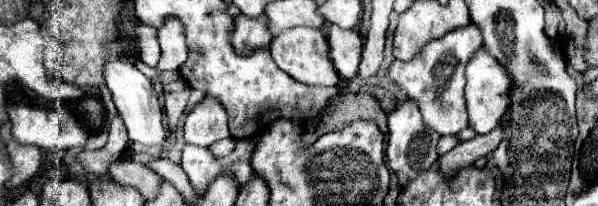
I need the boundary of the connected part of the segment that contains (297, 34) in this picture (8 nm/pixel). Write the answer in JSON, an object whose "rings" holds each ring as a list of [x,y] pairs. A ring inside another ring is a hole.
{"rings":[[[289,28],[271,42],[271,56],[275,64],[287,72],[291,78],[295,78],[301,84],[309,86],[337,86],[339,84],[339,74],[335,72],[329,52],[327,52],[327,38],[321,30],[313,28]]]}

